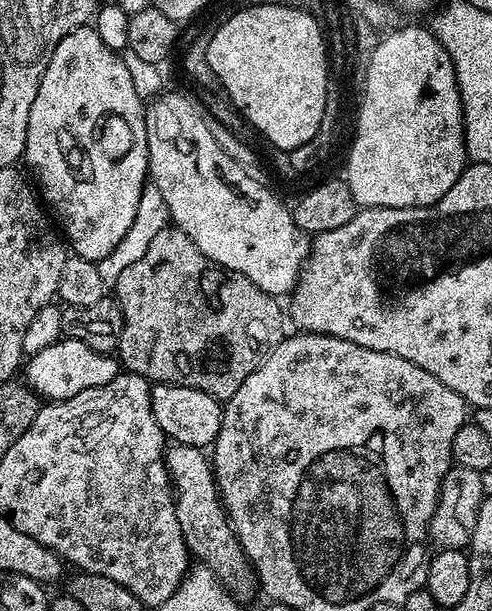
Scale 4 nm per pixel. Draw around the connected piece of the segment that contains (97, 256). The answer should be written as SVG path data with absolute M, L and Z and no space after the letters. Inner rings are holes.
M85 26L66 34L58 42L46 70L42 74L42 82L38 86L38 98L34 98L34 106L30 106L30 122L26 130L26 146L23 159L28 160L32 172L36 175L39 195L43 203L50 209L51 215L60 219L59 227L64 227L63 235L70 245L71 251L87 260L101 260L106 258L126 238L126 230L130 230L130 222L134 222L134 214L138 214L138 198L142 198L142 190L146 186L148 175L148 143L146 142L146 122L144 121L145 105L142 98L134 90L134 78L130 78L130 70L126 70L126 62L121 53L110 50L102 38L98 38L95 27Z

